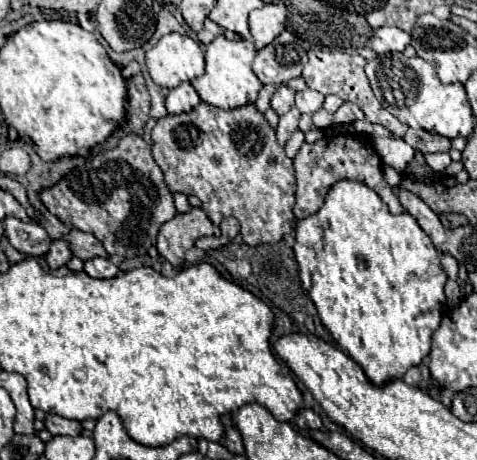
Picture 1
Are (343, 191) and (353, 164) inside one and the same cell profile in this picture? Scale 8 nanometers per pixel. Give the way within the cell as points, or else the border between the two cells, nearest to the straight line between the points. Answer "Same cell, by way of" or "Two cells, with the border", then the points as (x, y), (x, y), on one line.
Two cells, with the border (297, 221), (318, 212), (324, 205), (332, 186), (340, 180), (353, 180), (365, 184), (380, 196), (388, 205), (392, 214), (403, 214), (405, 211)

